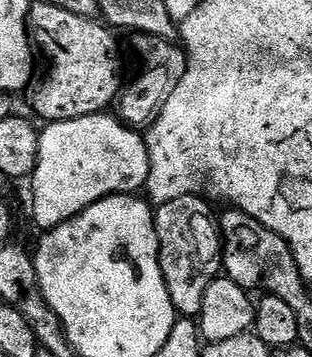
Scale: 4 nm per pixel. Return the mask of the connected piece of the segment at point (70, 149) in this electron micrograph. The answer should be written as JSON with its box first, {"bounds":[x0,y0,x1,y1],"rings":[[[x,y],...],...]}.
{"bounds":[34,113,150,232],"rings":[[[109,113],[93,114],[76,120],[52,122],[38,135],[38,159],[34,165],[34,222],[39,231],[45,232],[54,226],[75,218],[107,194],[132,194],[145,187],[150,175],[150,157],[146,139],[137,129],[123,124]]]}

